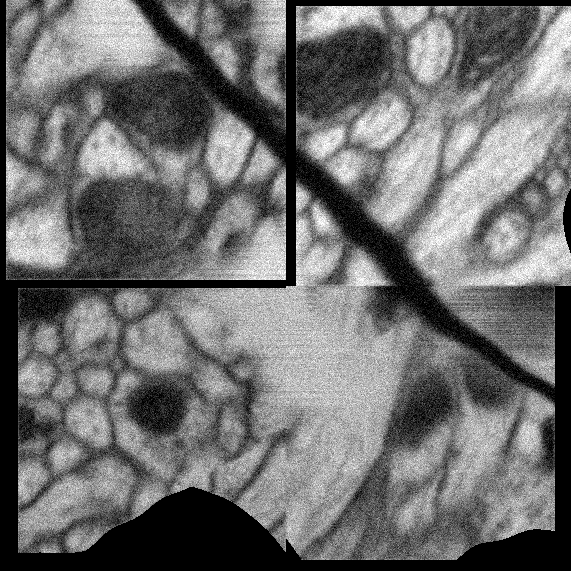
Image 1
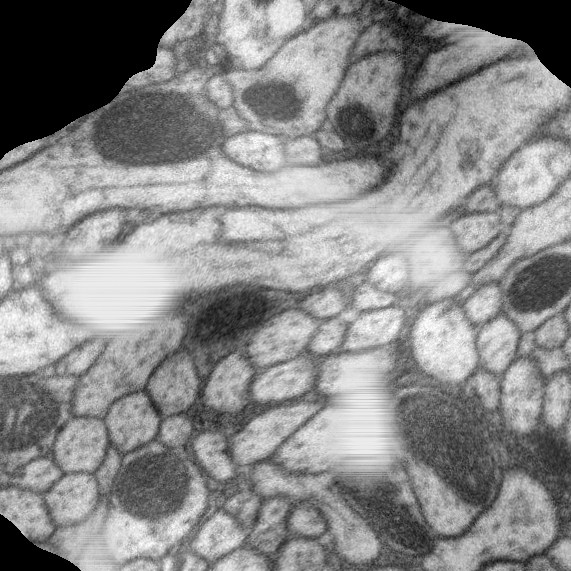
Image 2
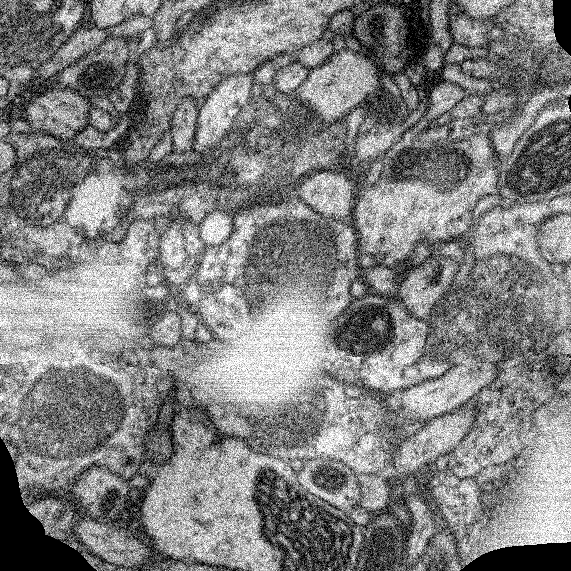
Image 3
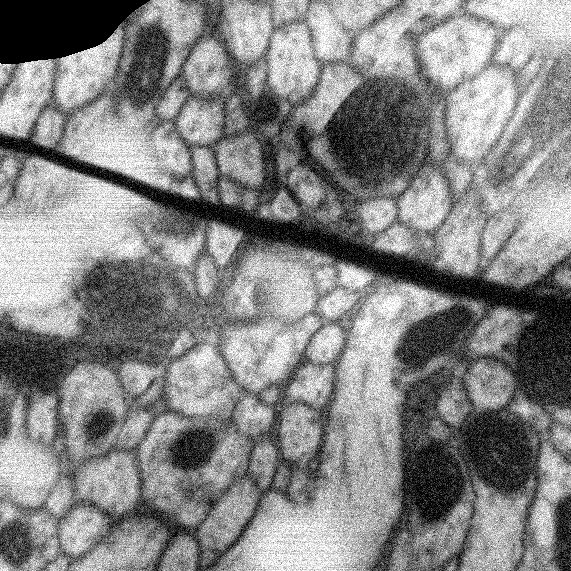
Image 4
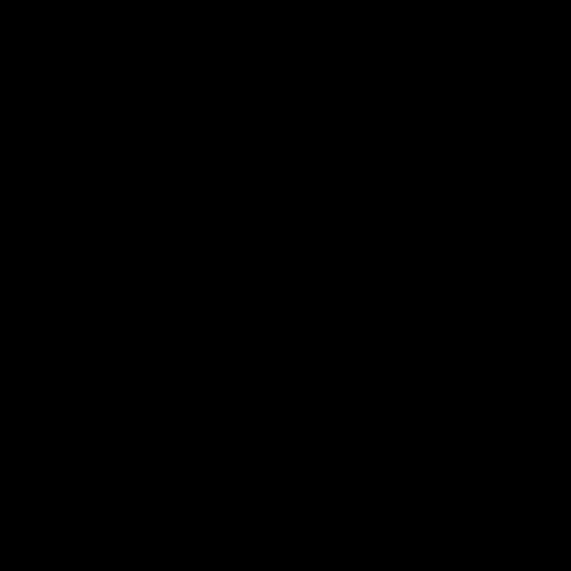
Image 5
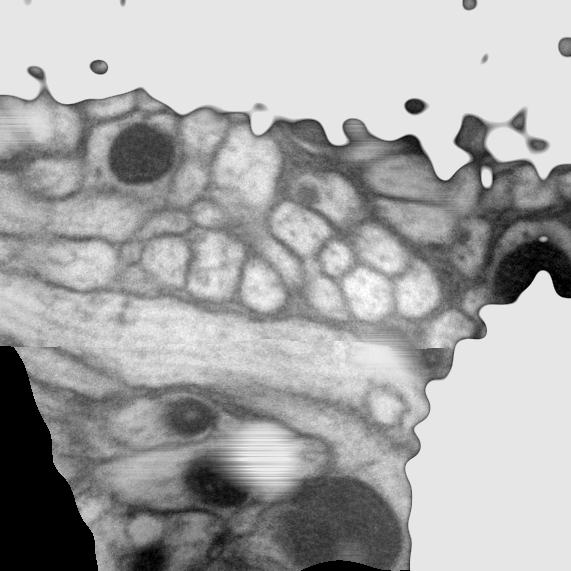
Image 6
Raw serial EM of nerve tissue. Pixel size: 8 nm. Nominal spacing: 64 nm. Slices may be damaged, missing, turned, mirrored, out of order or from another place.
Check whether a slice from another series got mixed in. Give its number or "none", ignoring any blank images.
3

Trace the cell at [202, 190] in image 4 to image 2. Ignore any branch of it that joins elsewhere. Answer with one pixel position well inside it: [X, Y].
[268, 535]

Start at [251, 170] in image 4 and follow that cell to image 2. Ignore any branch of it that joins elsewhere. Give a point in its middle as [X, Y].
[219, 535]

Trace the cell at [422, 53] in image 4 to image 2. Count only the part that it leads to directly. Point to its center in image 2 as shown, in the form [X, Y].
[72, 499]

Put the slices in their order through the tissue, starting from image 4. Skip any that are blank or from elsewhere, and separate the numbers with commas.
4, 1, 6, 2

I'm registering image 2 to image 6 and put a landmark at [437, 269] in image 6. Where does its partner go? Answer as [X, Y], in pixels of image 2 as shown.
[226, 414]

